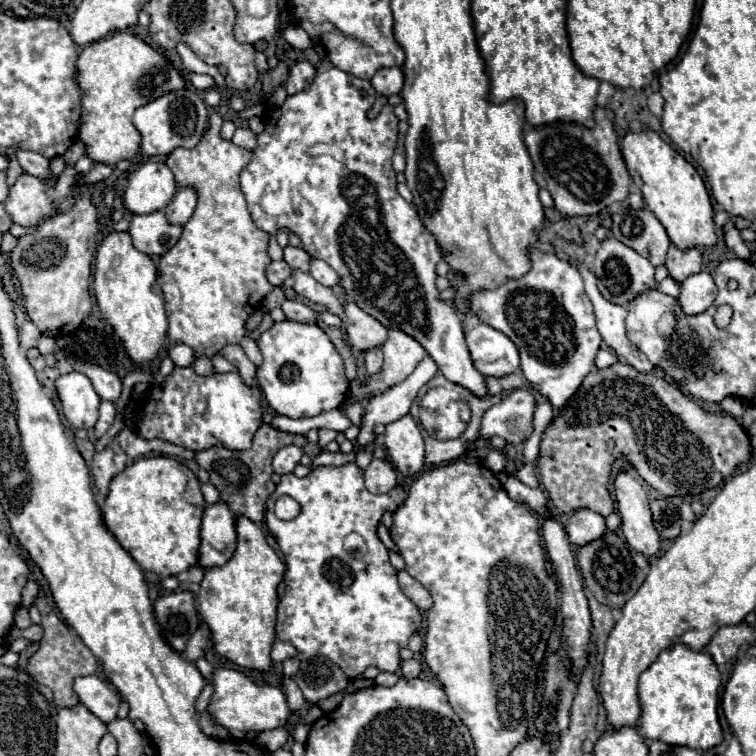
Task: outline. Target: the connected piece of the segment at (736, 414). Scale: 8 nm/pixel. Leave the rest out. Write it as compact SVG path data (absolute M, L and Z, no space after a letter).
M729 396L729 398L725 398L725 400L721 400L719 402L719 408L725 412L725 414L729 414L729 416L733 416L733 418L741 418L743 416L743 412L745 412L745 404L739 400L739 398L735 398L735 396Z

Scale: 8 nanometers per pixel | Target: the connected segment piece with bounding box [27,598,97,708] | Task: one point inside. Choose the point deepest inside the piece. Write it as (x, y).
(62, 657)

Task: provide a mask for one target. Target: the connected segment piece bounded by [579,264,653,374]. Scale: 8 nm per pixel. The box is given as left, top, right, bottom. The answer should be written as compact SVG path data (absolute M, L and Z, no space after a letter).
M579 264L579 272L585 280L585 290L587 296L591 298L593 306L595 306L595 318L597 318L597 328L605 340L605 344L615 350L615 354L619 358L623 358L625 362L629 362L633 368L637 368L641 374L651 374L653 372L653 364L647 360L647 356L643 356L639 352L639 348L627 338L625 334L625 318L627 318L627 308L617 306L607 302L599 290L597 290L597 278L593 272L589 272L583 264Z

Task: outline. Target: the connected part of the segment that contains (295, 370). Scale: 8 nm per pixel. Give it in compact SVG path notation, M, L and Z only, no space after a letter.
M293 320L275 322L259 338L263 362L257 368L257 378L267 404L281 416L303 418L317 416L339 408L345 402L349 380L345 376L343 360L317 324L299 324Z

